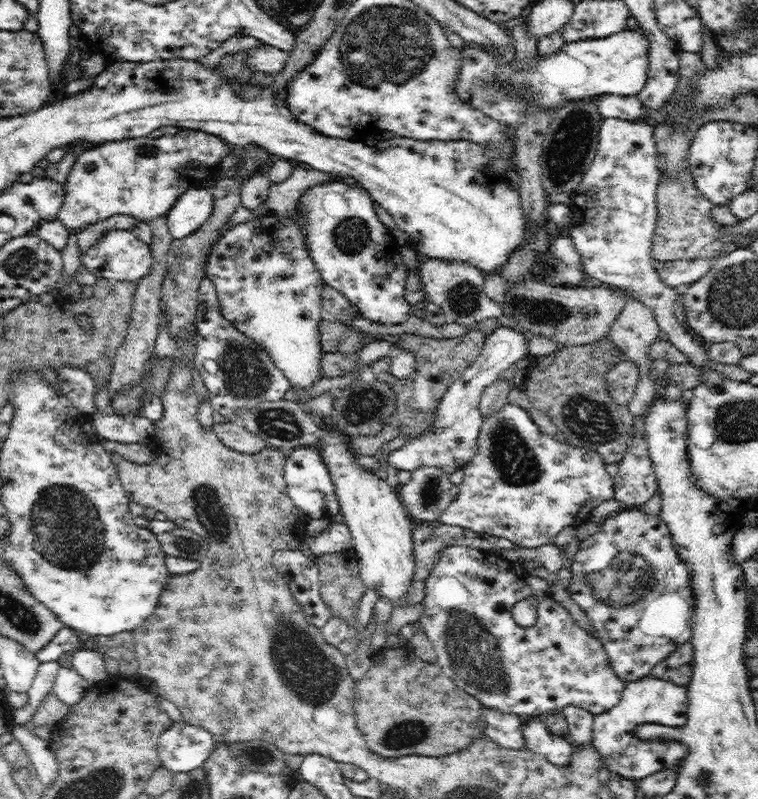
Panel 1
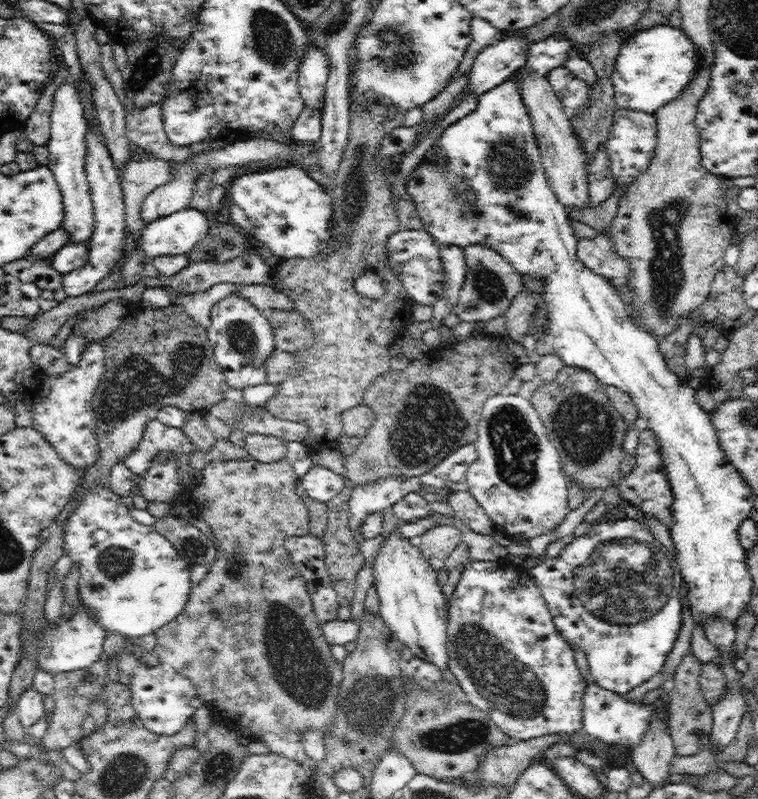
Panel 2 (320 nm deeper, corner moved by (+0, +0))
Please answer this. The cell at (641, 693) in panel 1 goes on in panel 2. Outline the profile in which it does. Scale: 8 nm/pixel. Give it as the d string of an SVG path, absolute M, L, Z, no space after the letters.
M590 681L585 688L583 696L583 726L586 733L598 740L616 746L618 750L631 748L631 750L643 739L644 732L649 727L654 717L662 717L668 720L668 707L659 704L659 701L651 705L640 702L630 702L624 695L606 690Z

